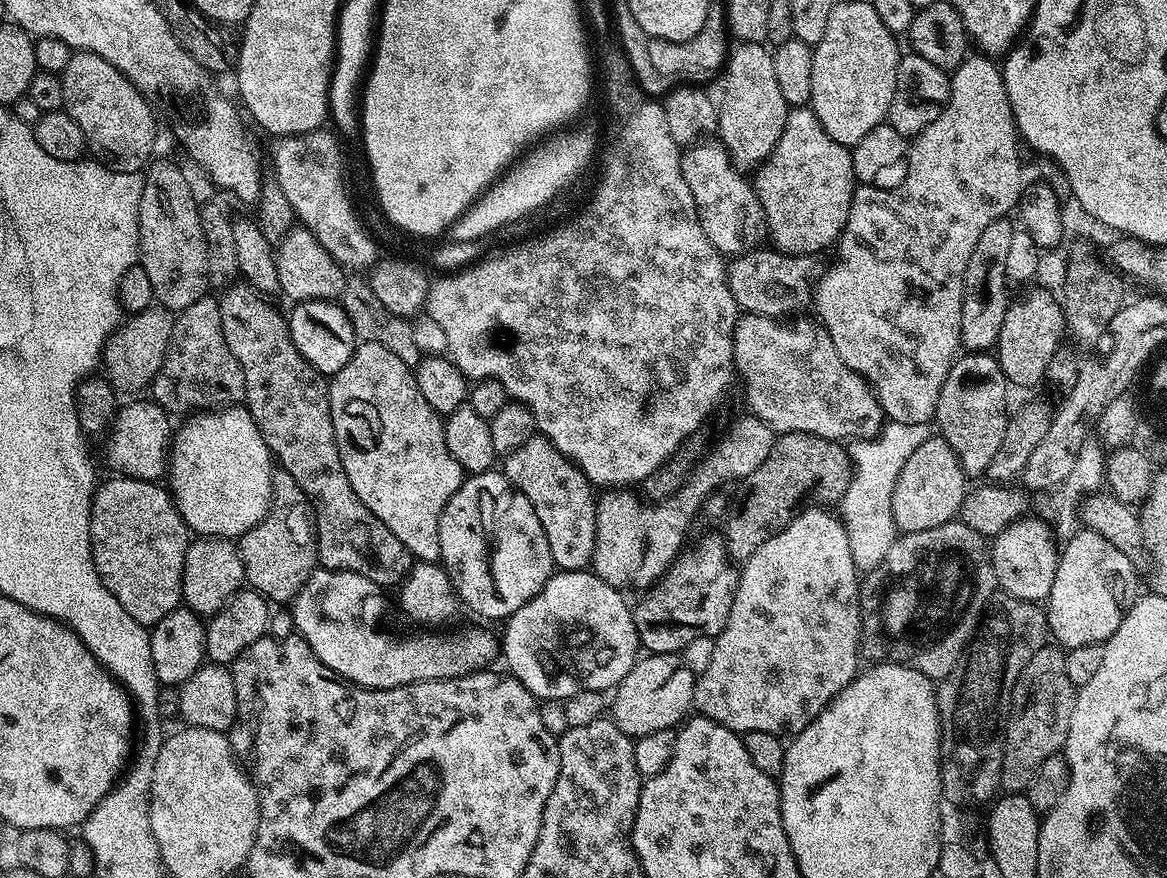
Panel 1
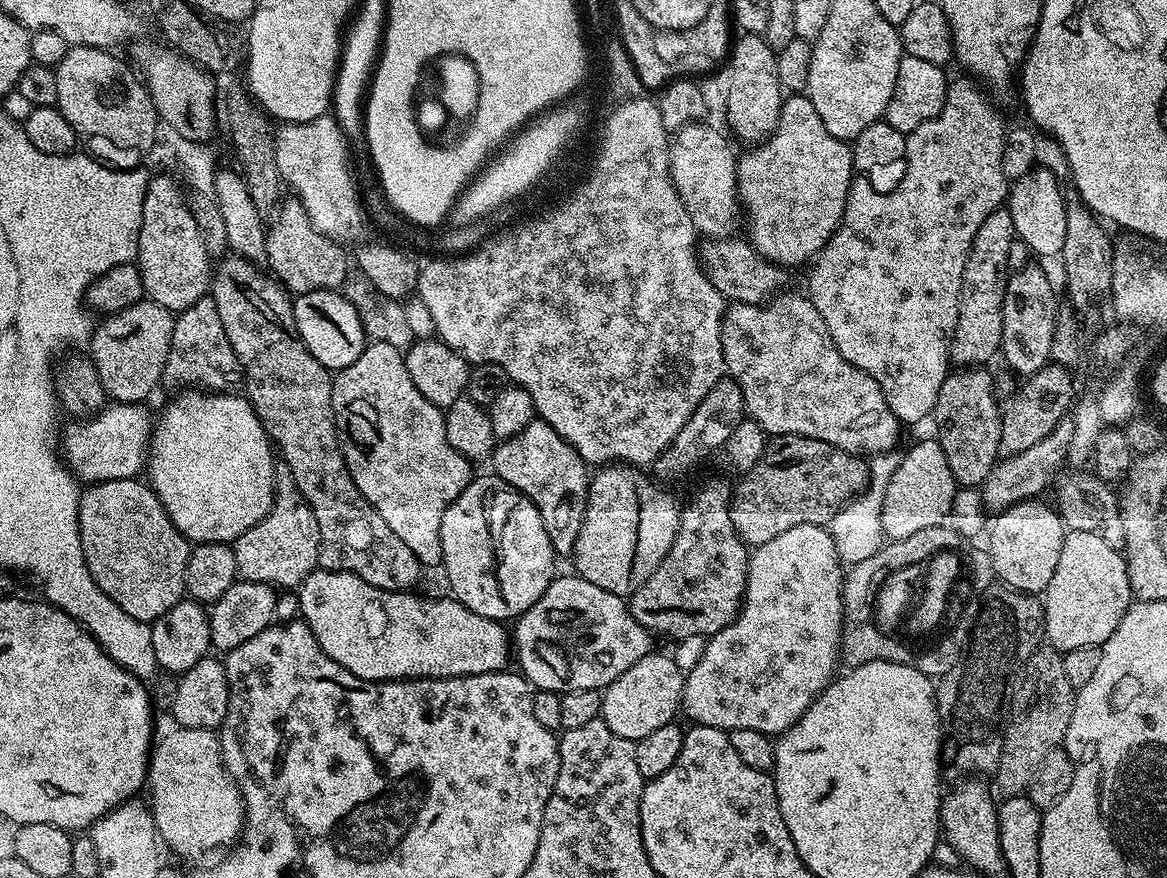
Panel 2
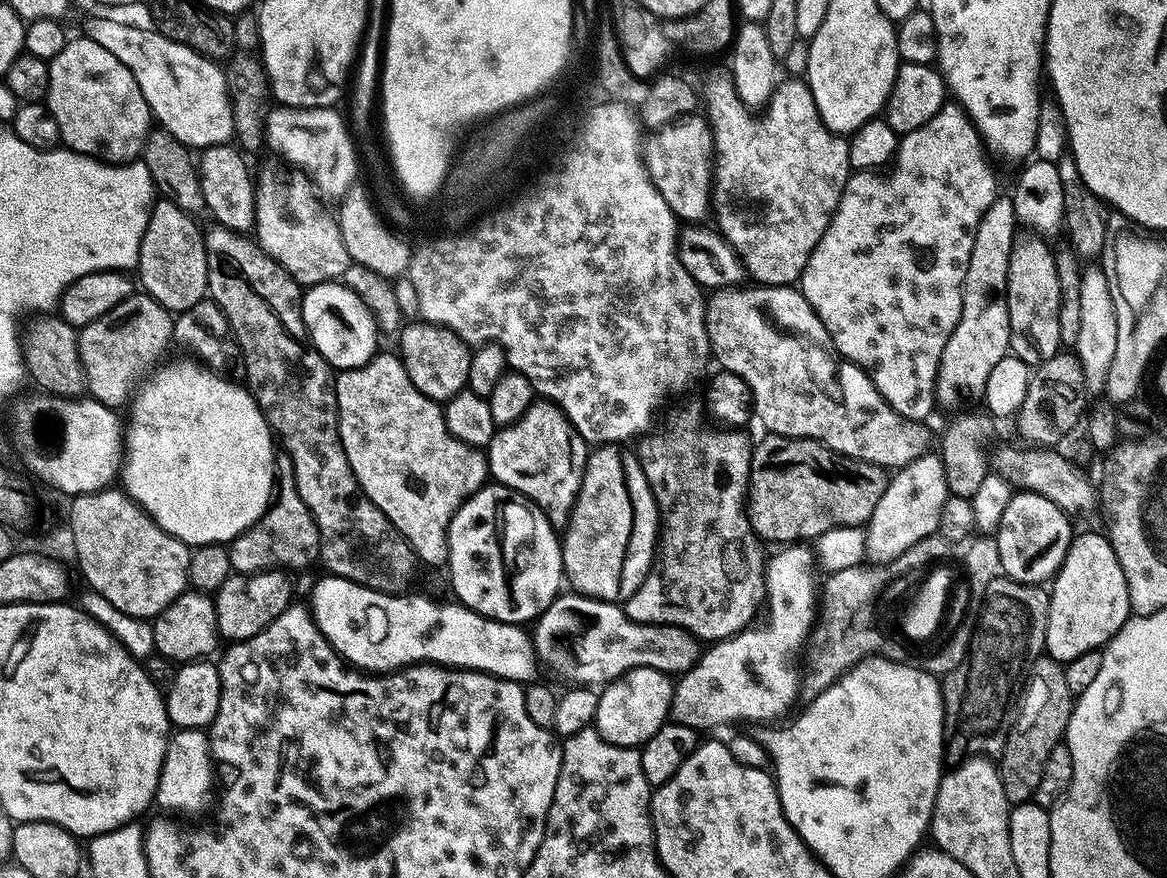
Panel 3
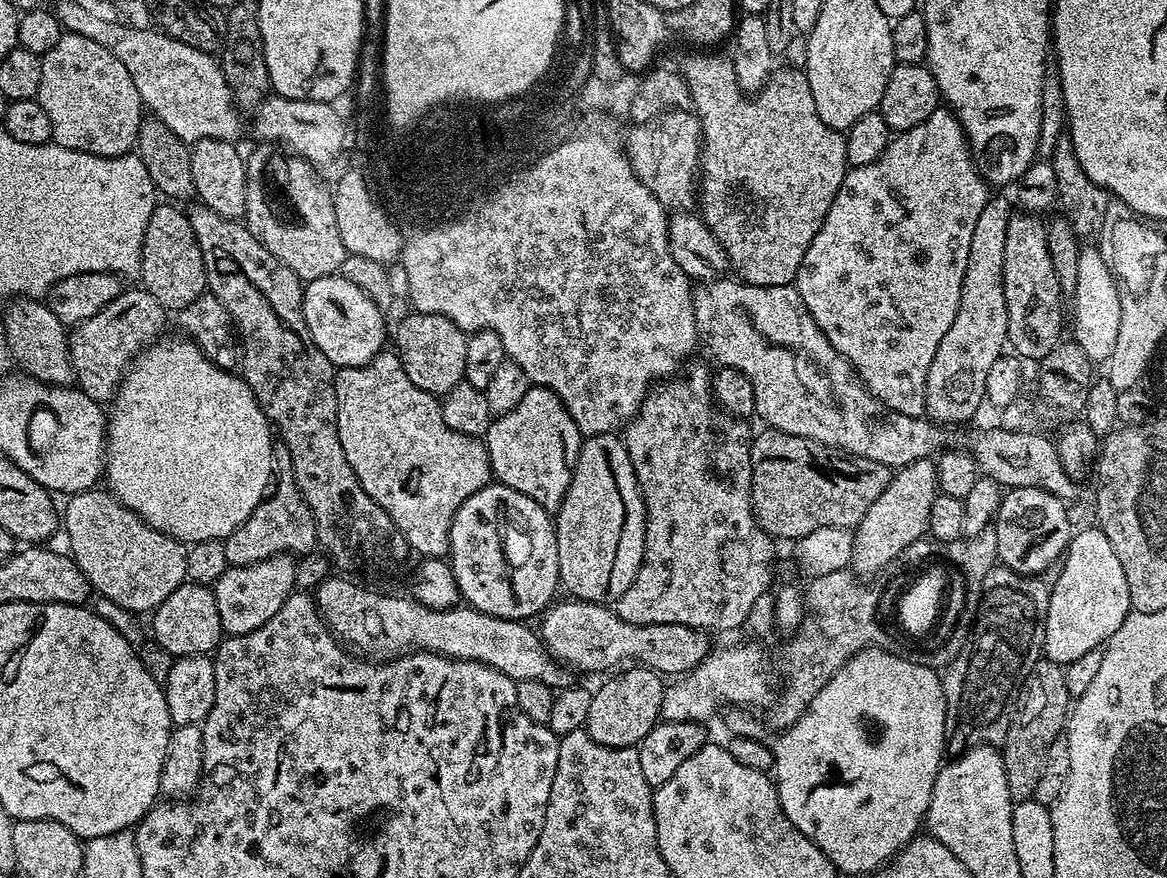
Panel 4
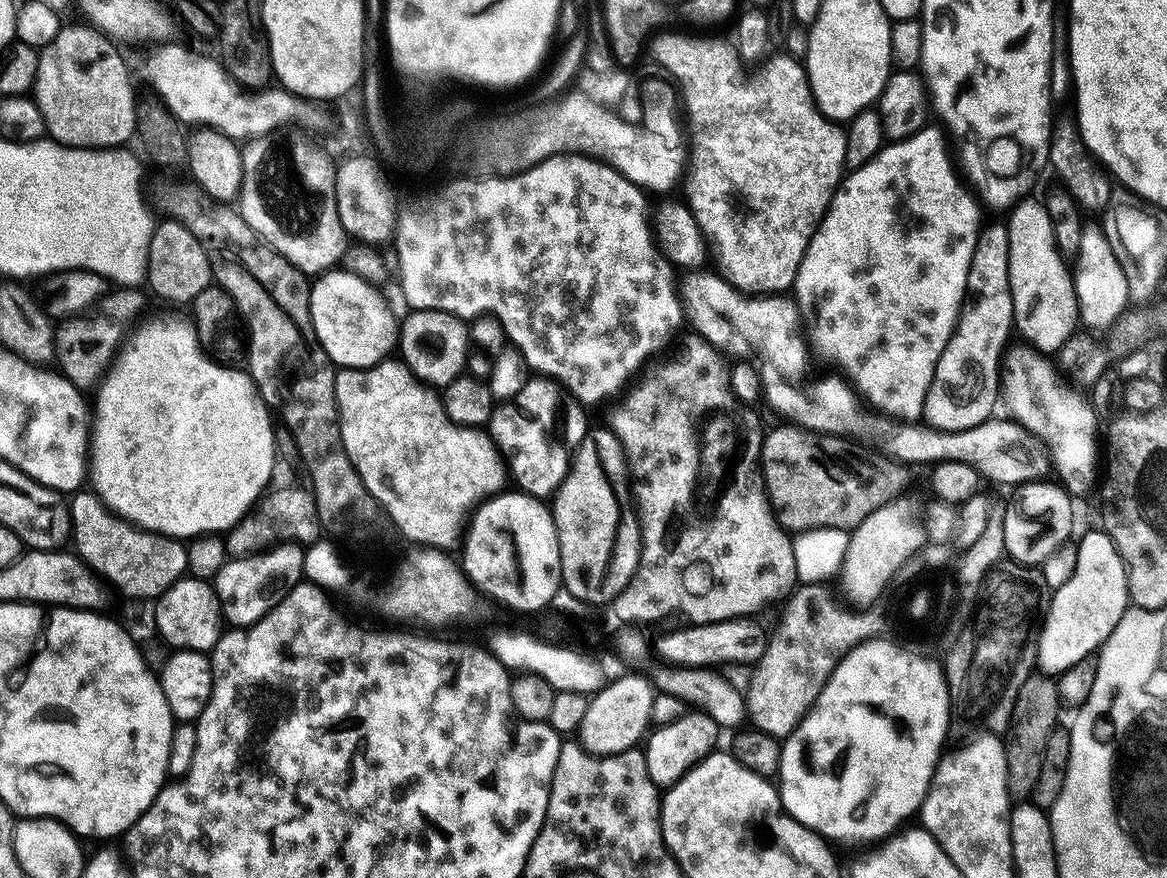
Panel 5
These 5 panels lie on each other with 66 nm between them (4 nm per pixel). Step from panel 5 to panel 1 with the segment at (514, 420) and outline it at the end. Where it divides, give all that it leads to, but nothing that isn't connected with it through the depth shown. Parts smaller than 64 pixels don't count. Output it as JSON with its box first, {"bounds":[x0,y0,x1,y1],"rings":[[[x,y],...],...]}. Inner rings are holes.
{"bounds":[502,434,597,572],"rings":[[[534,434],[518,450],[507,453],[503,457],[502,471],[505,478],[517,488],[534,506],[534,514],[538,514],[538,522],[542,522],[542,530],[546,534],[546,542],[550,546],[550,558],[557,569],[566,572],[578,572],[587,569],[592,562],[594,542],[596,541],[596,502],[597,493],[594,485],[583,476],[580,469],[567,460],[545,436]]]}

